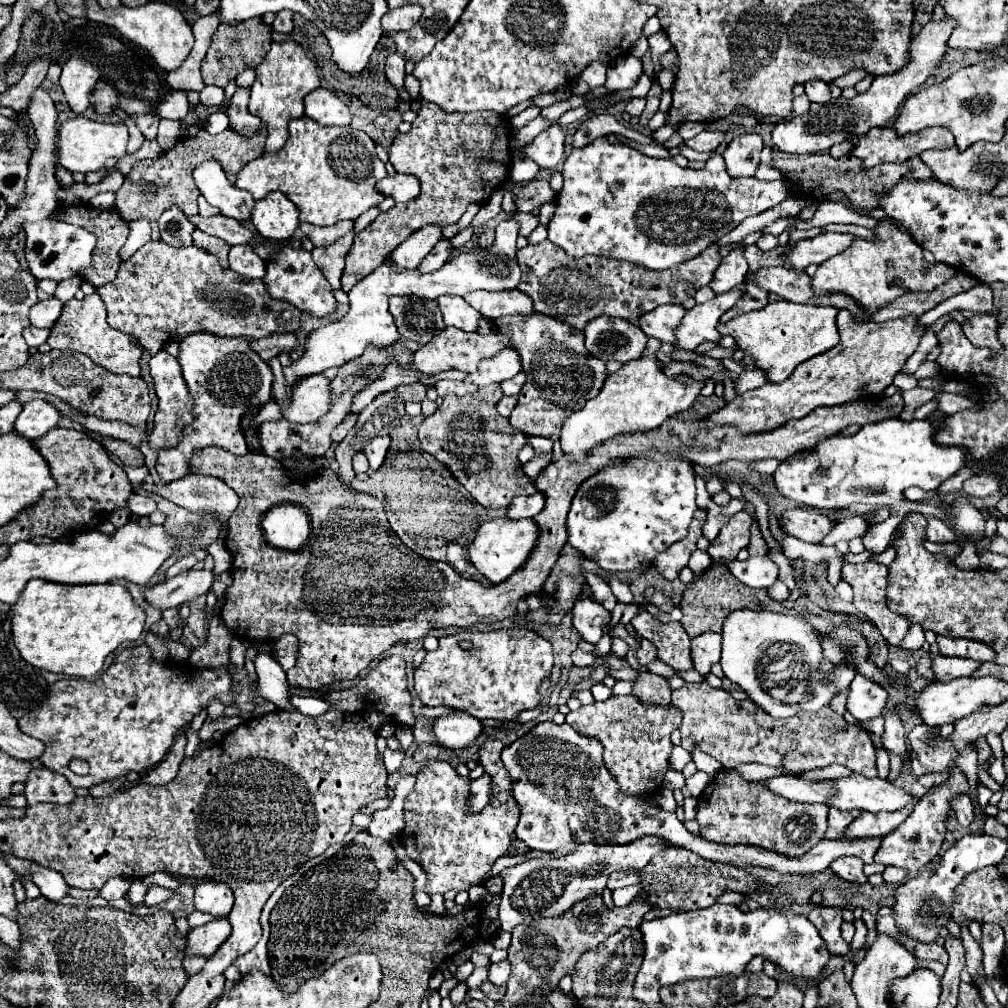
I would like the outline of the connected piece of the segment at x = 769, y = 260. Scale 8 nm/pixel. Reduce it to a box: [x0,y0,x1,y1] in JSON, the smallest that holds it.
[744,245,782,271]

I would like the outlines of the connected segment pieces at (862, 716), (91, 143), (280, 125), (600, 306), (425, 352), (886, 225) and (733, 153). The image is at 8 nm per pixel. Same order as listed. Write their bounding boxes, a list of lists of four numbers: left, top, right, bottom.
[[846,675,888,721],[58,117,128,173],[248,43,320,151],[518,241,720,331],[410,327,508,373],[812,219,956,313],[724,133,764,177]]

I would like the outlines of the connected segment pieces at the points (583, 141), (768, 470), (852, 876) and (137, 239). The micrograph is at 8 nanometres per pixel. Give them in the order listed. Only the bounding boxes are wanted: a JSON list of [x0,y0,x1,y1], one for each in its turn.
[[572,115,659,147],[748,459,781,476],[830,857,866,883],[120,219,150,261]]

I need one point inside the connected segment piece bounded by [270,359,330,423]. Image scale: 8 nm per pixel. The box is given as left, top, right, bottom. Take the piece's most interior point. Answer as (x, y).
(309, 400)

